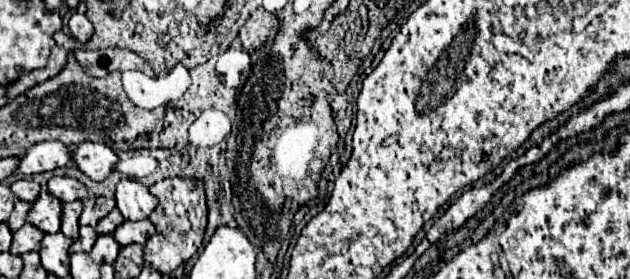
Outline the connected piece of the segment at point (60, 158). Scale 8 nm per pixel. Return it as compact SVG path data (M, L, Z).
M44 141L32 145L26 155L20 159L18 171L24 175L44 173L56 167L64 167L70 163L70 149L60 141Z

